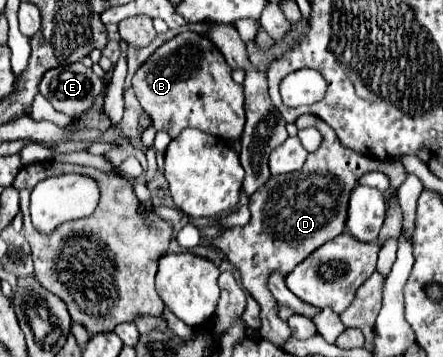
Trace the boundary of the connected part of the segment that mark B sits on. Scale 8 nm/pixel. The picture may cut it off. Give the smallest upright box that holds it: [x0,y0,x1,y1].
[133,31,245,139]

